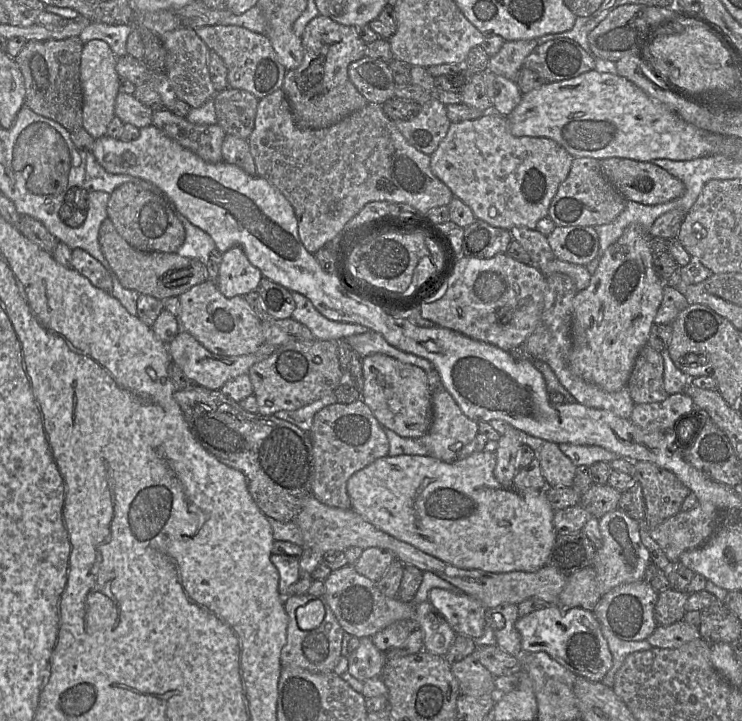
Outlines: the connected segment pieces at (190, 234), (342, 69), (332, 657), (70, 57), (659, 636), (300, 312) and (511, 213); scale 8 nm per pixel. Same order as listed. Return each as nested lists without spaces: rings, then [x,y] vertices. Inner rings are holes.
[[[173,206],[173,211],[186,231],[185,241],[175,253],[197,259],[206,265],[211,252],[216,249],[214,240],[204,230],[192,224],[175,206]]]
[[[318,15],[306,25],[301,40],[303,61],[298,68],[286,71],[281,87],[298,127],[325,128],[367,105],[367,100],[348,76],[349,65],[363,58],[367,47],[357,27],[345,26]]]
[[[306,593],[304,595],[290,595],[283,597],[283,600],[285,611],[289,617],[289,623],[287,627],[286,644],[281,651],[281,665],[299,667],[312,673],[333,672],[342,656],[341,650],[344,630],[337,621],[326,599],[324,597],[315,597]],[[316,599],[319,599],[324,606],[324,620],[320,626],[314,630],[301,630],[297,624],[296,611],[299,607]]]
[[[79,36],[61,40],[30,40],[14,58],[24,77],[24,105],[36,114],[58,122],[69,132],[83,127],[84,90],[80,70],[83,46]]]
[[[681,620],[669,626],[657,626],[646,640],[652,648],[673,649],[700,637],[698,627]]]
[[[290,291],[295,301],[291,318],[306,326],[318,340],[340,341],[369,331],[365,326],[332,321],[324,317],[304,295]]]
[[[491,111],[474,120],[451,123],[446,136],[440,142],[437,149],[430,155],[430,158],[431,171],[433,174],[449,187],[455,197],[461,199],[467,206],[471,208],[477,219],[483,220],[494,227],[511,230],[514,227],[536,229],[538,221],[548,216],[551,201],[555,196],[560,184],[568,177],[572,162],[575,157],[573,157],[560,144],[550,138],[514,136],[510,131],[508,118]]]

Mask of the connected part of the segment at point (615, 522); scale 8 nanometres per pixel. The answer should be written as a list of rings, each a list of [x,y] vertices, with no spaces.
[[[615,509],[599,518],[599,530],[602,546],[597,549],[592,565],[599,595],[605,595],[618,585],[644,580],[646,568],[651,561],[650,552],[640,538],[640,522]]]

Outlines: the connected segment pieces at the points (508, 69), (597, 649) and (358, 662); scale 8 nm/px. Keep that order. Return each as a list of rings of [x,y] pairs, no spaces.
[[[536,39],[505,41],[499,52],[489,58],[488,70],[516,82],[525,58],[537,46]]]
[[[556,605],[519,617],[515,627],[521,636],[523,653],[546,652],[562,666],[593,682],[601,682],[613,664],[602,626],[593,612],[582,608],[561,610]]]
[[[371,637],[360,638],[359,647],[348,657],[347,672],[364,682],[367,679],[379,677],[385,662],[385,654],[376,648]]]

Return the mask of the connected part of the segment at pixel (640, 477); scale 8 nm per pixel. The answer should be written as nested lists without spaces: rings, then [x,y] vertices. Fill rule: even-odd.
[[[632,461],[635,465],[634,479],[641,484],[646,504],[646,517],[642,524],[655,528],[669,517],[681,511],[681,506],[690,490],[672,472],[647,461]]]

